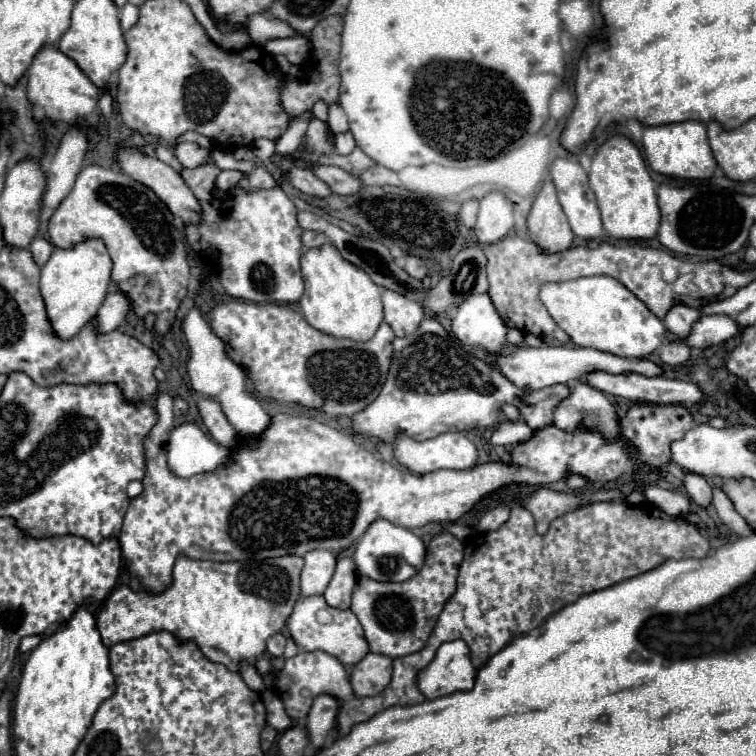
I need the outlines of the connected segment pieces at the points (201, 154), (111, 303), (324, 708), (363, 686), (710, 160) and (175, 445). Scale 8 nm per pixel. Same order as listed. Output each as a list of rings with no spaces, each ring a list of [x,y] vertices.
[[[180,142],[176,148],[174,148],[174,154],[178,158],[178,162],[186,168],[196,168],[200,166],[202,162],[208,160],[208,154],[210,150],[208,148],[202,148],[194,142]]]
[[[120,290],[110,292],[96,314],[96,328],[100,332],[112,332],[126,320],[128,312],[130,312],[128,296]]]
[[[322,694],[322,696],[314,698],[314,704],[308,712],[306,728],[308,728],[308,734],[310,734],[310,738],[318,750],[324,746],[324,740],[326,740],[330,728],[334,726],[334,720],[336,720],[336,714],[340,708],[338,702],[340,700],[336,696]]]
[[[368,652],[352,670],[350,684],[356,698],[380,694],[392,676],[392,658]]]
[[[686,120],[664,126],[644,126],[642,151],[650,168],[666,176],[684,180],[704,180],[710,178],[716,170],[716,160],[706,138],[706,124],[698,120]]]
[[[182,424],[170,432],[168,468],[180,478],[214,472],[226,464],[228,456],[230,450],[206,436],[196,424]]]

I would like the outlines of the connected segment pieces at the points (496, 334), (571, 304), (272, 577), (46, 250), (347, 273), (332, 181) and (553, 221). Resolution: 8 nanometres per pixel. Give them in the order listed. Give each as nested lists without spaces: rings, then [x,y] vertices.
[[[488,294],[470,296],[458,306],[451,332],[460,342],[478,346],[488,354],[498,354],[506,342],[506,324],[498,316]]]
[[[588,276],[566,282],[546,282],[540,300],[554,322],[570,336],[572,344],[610,352],[622,358],[644,358],[666,340],[666,328],[644,302],[640,302],[622,282],[610,276]]]
[[[178,556],[176,562],[174,562],[174,570],[172,570],[172,584],[162,590],[160,594],[154,594],[154,592],[148,592],[148,590],[138,590],[134,592],[130,586],[118,586],[110,592],[110,596],[102,602],[100,610],[98,610],[98,630],[102,634],[102,642],[106,646],[110,644],[116,644],[116,642],[124,642],[124,640],[132,640],[132,638],[140,638],[140,636],[146,636],[148,632],[152,630],[168,630],[172,634],[176,634],[176,638],[180,640],[188,640],[188,638],[194,638],[196,644],[200,646],[200,650],[204,652],[204,656],[212,662],[220,662],[224,664],[226,668],[230,670],[236,670],[238,672],[238,664],[242,658],[246,658],[250,664],[254,664],[266,650],[266,640],[270,636],[274,636],[278,630],[284,628],[288,616],[292,614],[292,608],[296,604],[296,600],[300,598],[300,570],[302,570],[302,564],[304,560],[300,556],[282,556],[282,558],[268,558],[268,560],[248,560],[248,562],[210,562],[210,560],[194,560],[194,558],[188,558],[188,556]]]
[[[34,238],[32,244],[30,244],[30,252],[32,252],[32,256],[34,256],[38,266],[46,264],[46,260],[52,254],[52,250],[54,250],[54,246],[48,240],[44,240],[44,238]]]
[[[330,242],[322,244],[322,248],[310,248],[302,254],[300,264],[306,284],[300,308],[306,322],[334,338],[370,340],[384,320],[382,292],[388,289],[376,286],[362,268],[354,268],[354,264],[342,260],[342,256],[338,256],[338,248]]]
[[[312,166],[312,172],[320,180],[324,180],[332,188],[332,192],[342,194],[342,196],[352,196],[354,192],[360,192],[362,188],[362,182],[358,176],[336,166]]]
[[[552,180],[544,182],[530,208],[528,232],[532,242],[546,252],[562,252],[572,246],[574,234],[562,212]]]

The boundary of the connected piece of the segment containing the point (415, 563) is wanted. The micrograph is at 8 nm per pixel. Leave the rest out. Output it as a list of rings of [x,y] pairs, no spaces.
[[[376,520],[370,528],[362,534],[356,544],[354,564],[362,576],[368,576],[378,582],[404,582],[410,580],[422,568],[426,554],[426,546],[420,536],[406,528],[398,528],[388,520]]]

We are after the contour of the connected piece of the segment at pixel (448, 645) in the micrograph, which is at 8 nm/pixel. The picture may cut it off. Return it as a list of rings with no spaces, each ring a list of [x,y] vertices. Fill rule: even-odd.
[[[464,640],[444,642],[434,660],[418,672],[418,688],[428,698],[446,696],[458,690],[472,690],[476,668],[470,662],[470,650]]]

